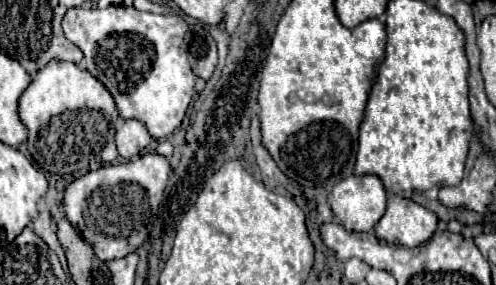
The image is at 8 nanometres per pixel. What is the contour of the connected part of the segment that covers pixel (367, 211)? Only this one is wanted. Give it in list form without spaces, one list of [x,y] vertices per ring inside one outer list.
[[[350,176],[328,194],[336,220],[354,232],[370,232],[386,210],[386,192],[378,176]]]

